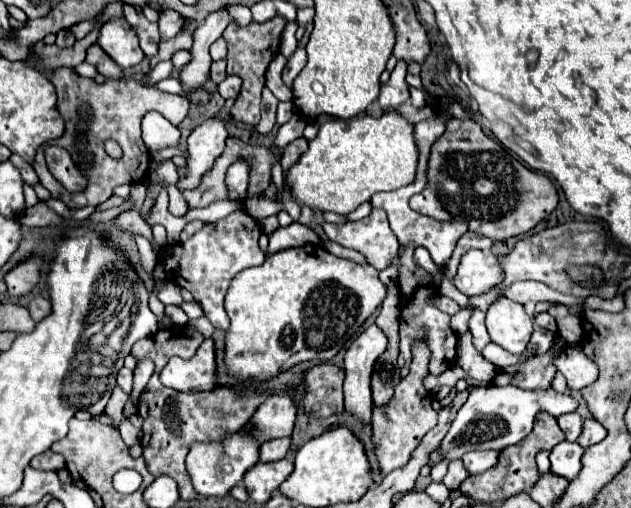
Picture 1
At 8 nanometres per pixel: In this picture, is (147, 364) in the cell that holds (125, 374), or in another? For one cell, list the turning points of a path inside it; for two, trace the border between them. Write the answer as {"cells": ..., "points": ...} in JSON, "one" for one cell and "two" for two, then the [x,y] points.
{"cells":"two","points":[[129,395],[133,391],[133,371]]}

